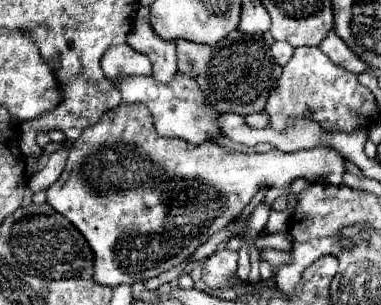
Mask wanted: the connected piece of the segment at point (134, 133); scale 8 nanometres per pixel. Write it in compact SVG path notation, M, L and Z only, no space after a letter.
M120 104L114 112L106 112L106 116L100 118L98 124L86 128L82 132L82 136L72 144L70 152L68 152L68 160L66 160L66 166L60 174L60 178L46 190L46 202L62 216L66 216L80 232L82 236L88 240L92 252L94 252L94 280L98 284L104 284L104 286L118 286L118 284L134 284L134 282L146 282L148 278L154 278L170 268L174 268L176 264L180 264L184 258L188 258L200 244L204 244L214 232L218 232L220 228L224 228L226 224L230 224L246 206L248 202L252 200L252 196L264 188L264 186L278 186L278 188L284 188L288 186L294 178L306 178L310 182L326 182L326 184L336 184L340 186L342 184L342 174L346 172L344 168L344 158L336 152L336 150L330 150L330 148L314 148L314 150L300 150L300 152L292 152L292 154L286 154L286 152L280 152L280 150L272 150L272 152L266 152L266 154L236 154L232 152L230 148L220 148L216 144L202 144L202 146L194 146L182 138L160 138L156 132L154 132L154 126L152 126L152 120L150 120L150 114L144 106L140 104Z

